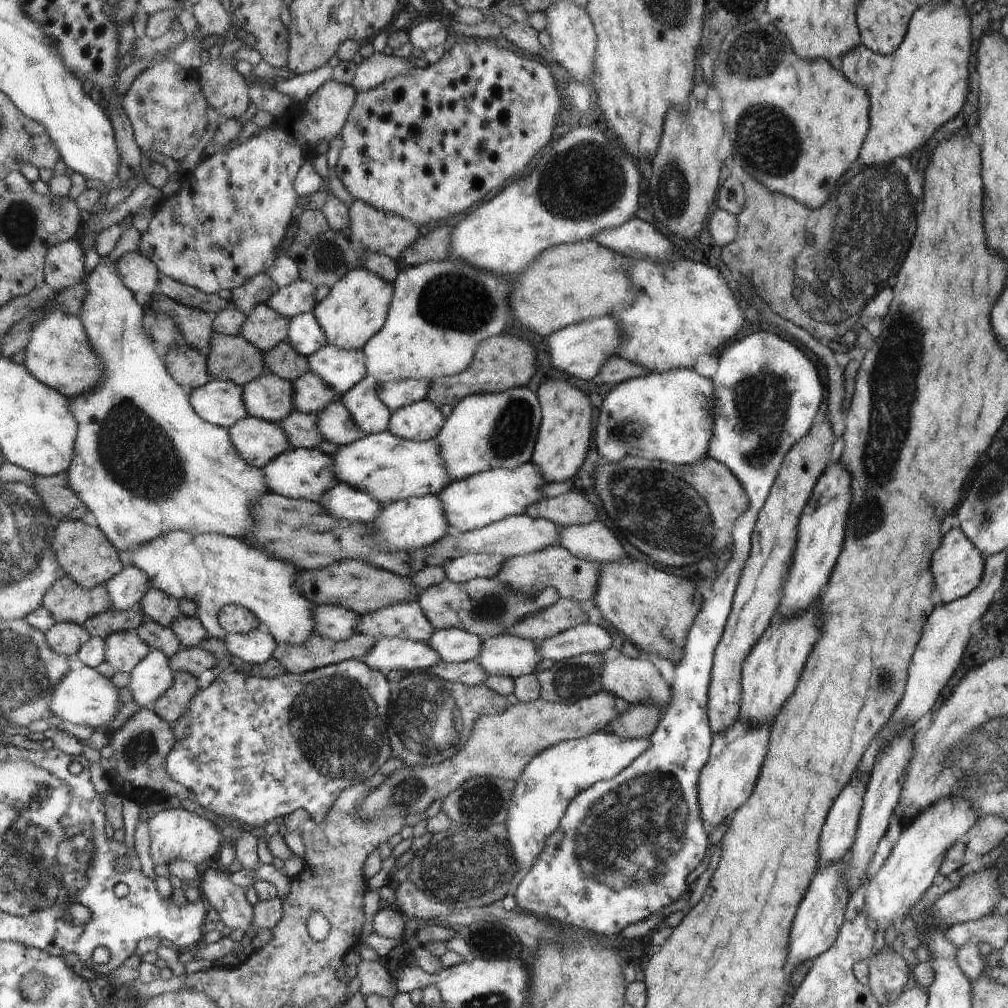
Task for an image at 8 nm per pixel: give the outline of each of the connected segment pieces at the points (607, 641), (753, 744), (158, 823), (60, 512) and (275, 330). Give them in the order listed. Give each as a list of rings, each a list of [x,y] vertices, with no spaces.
[[[594,623],[578,624],[552,638],[541,640],[544,658],[554,660],[568,659],[581,654],[601,654],[612,648],[614,636]]]
[[[736,720],[722,734],[715,734],[711,743],[711,758],[707,760],[699,778],[699,802],[703,805],[703,819],[709,826],[718,826],[730,812],[740,808],[752,794],[764,754],[768,748],[768,726],[748,728],[746,722]]]
[[[183,807],[168,808],[160,811],[154,818],[149,820],[152,846],[151,854],[158,866],[170,865],[172,860],[184,858],[192,864],[200,866],[210,859],[218,859],[222,850],[222,832],[216,823],[205,817],[199,816]]]
[[[69,472],[51,477],[39,476],[34,480],[36,488],[44,494],[44,500],[48,500],[48,508],[56,516],[64,516],[65,519],[79,520],[86,512],[92,512],[88,504],[78,496],[78,492],[70,484]]]
[[[256,304],[254,310],[246,315],[242,336],[260,350],[272,350],[276,344],[286,341],[290,319],[272,310],[268,304]]]

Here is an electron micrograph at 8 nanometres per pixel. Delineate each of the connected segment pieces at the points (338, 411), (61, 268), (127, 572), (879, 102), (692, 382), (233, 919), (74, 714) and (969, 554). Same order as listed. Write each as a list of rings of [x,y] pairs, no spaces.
[[[340,401],[330,402],[316,416],[319,417],[320,432],[324,434],[324,441],[346,446],[364,436],[364,432],[354,424],[354,420]]]
[[[76,238],[58,244],[48,255],[47,283],[60,290],[82,284],[86,275],[86,248]]]
[[[128,566],[114,579],[107,582],[111,589],[112,600],[118,610],[130,610],[140,606],[152,588],[151,577],[138,566]]]
[[[926,4],[911,16],[910,29],[898,50],[886,56],[872,52],[862,43],[854,51],[843,56],[842,72],[852,80],[852,84],[860,84],[860,88],[868,88],[872,92],[872,132],[868,132],[868,144],[864,144],[864,156],[860,156],[862,164],[868,166],[884,166],[894,162],[896,158],[908,158],[914,150],[918,150],[926,140],[932,138],[936,128],[944,122],[952,120],[960,108],[964,106],[968,94],[968,58],[970,58],[970,18],[962,8],[954,8],[950,4]]]
[[[675,368],[671,371],[657,373],[652,371],[652,374],[644,376],[644,378],[632,378],[626,380],[610,389],[606,394],[606,398],[600,406],[600,414],[598,414],[598,422],[596,422],[596,444],[599,456],[602,459],[606,458],[608,462],[616,462],[620,458],[628,455],[636,455],[640,458],[650,458],[650,460],[666,460],[667,463],[677,465],[700,464],[700,460],[708,460],[709,451],[711,450],[711,440],[715,436],[715,404],[713,397],[715,396],[715,384],[712,378],[699,375],[694,369]]]
[[[208,868],[202,874],[199,888],[210,907],[213,907],[230,928],[251,928],[254,906],[248,900],[246,889],[234,884],[232,873],[221,868]]]
[[[74,655],[72,658],[72,672],[60,684],[60,688],[54,694],[52,700],[52,712],[72,724],[91,726],[92,728],[110,729],[116,716],[120,714],[120,704],[122,704],[122,689],[117,688],[112,678],[102,675],[96,668],[88,666],[80,656]]]
[[[952,528],[948,536],[944,536],[944,544],[940,544],[940,552],[936,552],[936,564],[932,564],[932,568],[936,568],[936,584],[940,584],[940,596],[944,603],[949,603],[970,595],[979,586],[982,582],[984,558],[962,529]]]

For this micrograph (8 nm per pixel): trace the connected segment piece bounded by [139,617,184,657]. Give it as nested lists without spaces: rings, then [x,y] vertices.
[[[146,617],[143,626],[140,628],[140,634],[146,644],[154,650],[162,650],[164,654],[176,656],[182,648],[182,640],[178,638],[178,634],[174,632],[172,626],[164,626],[164,624],[158,624],[156,620],[152,620]]]

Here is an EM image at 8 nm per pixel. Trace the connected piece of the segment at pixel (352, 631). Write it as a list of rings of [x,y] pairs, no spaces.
[[[316,605],[316,621],[319,628],[316,634],[328,640],[348,640],[359,633],[356,632],[360,614],[342,606]]]

